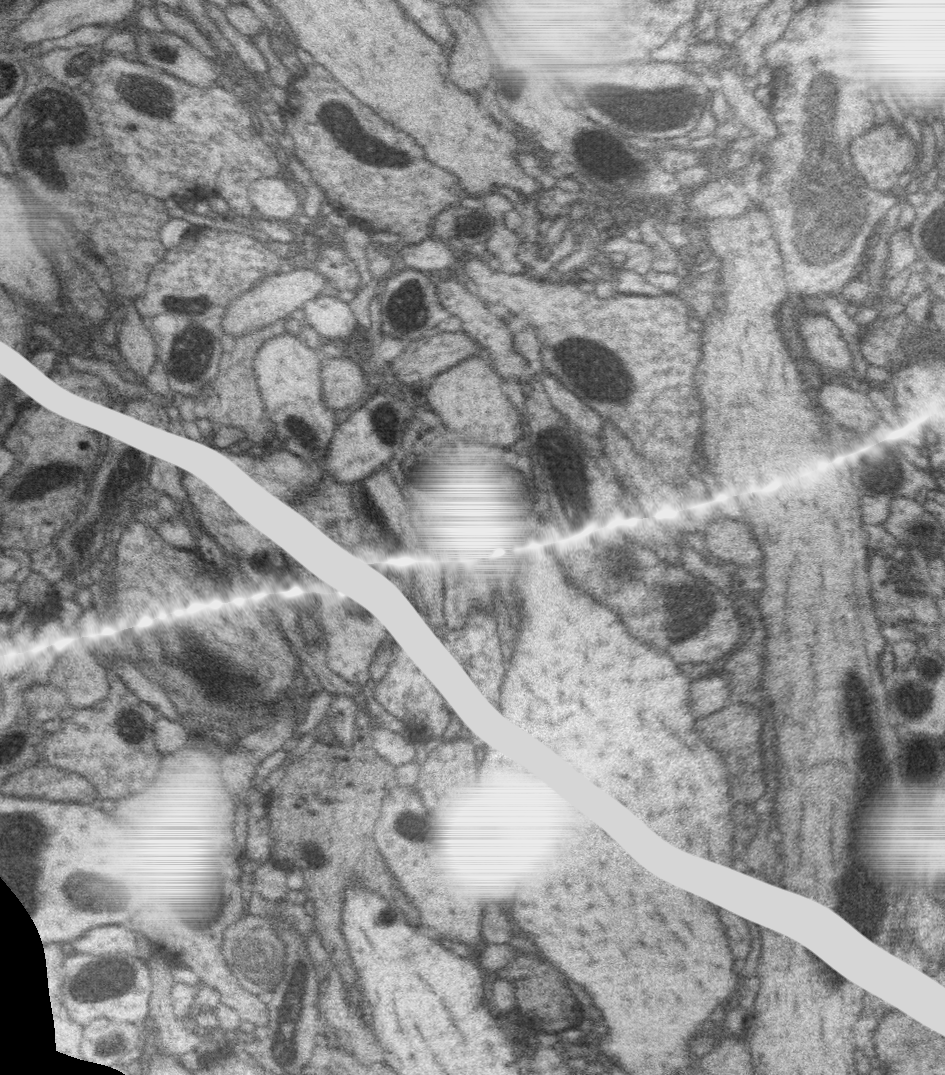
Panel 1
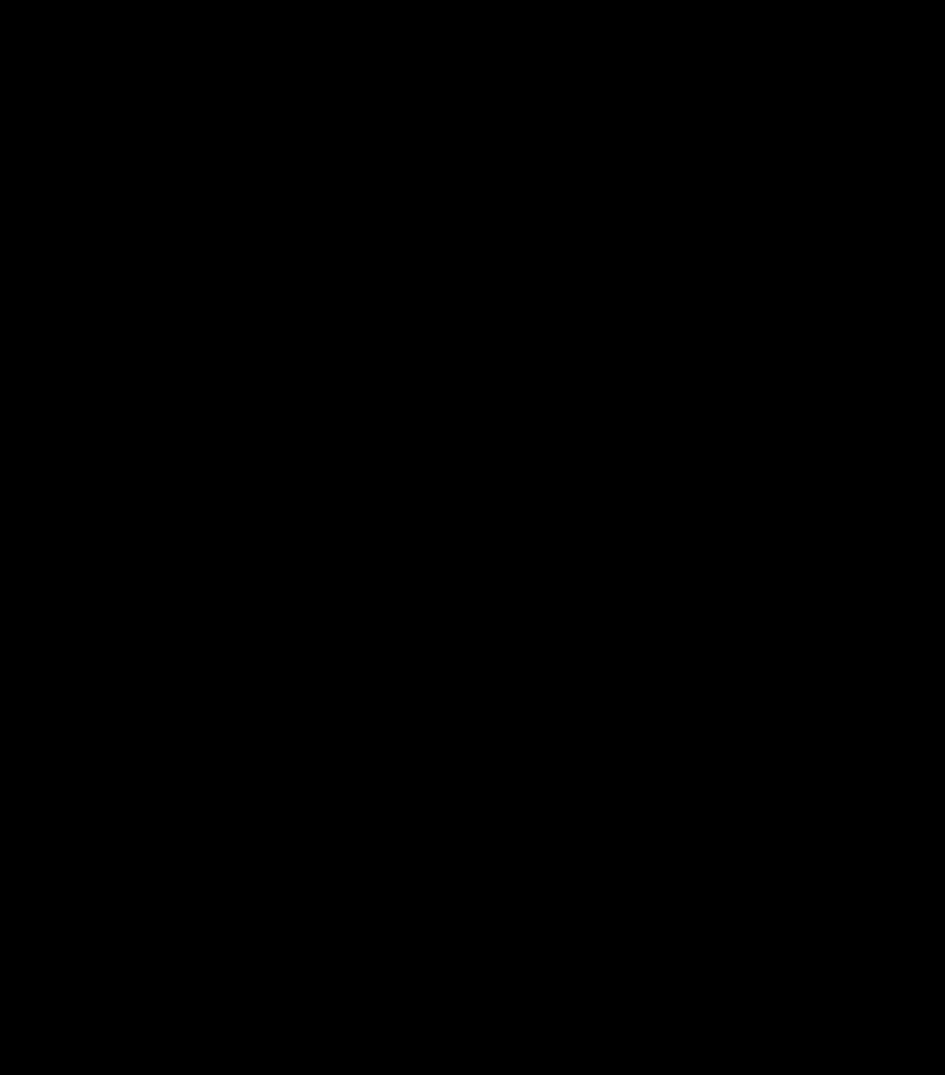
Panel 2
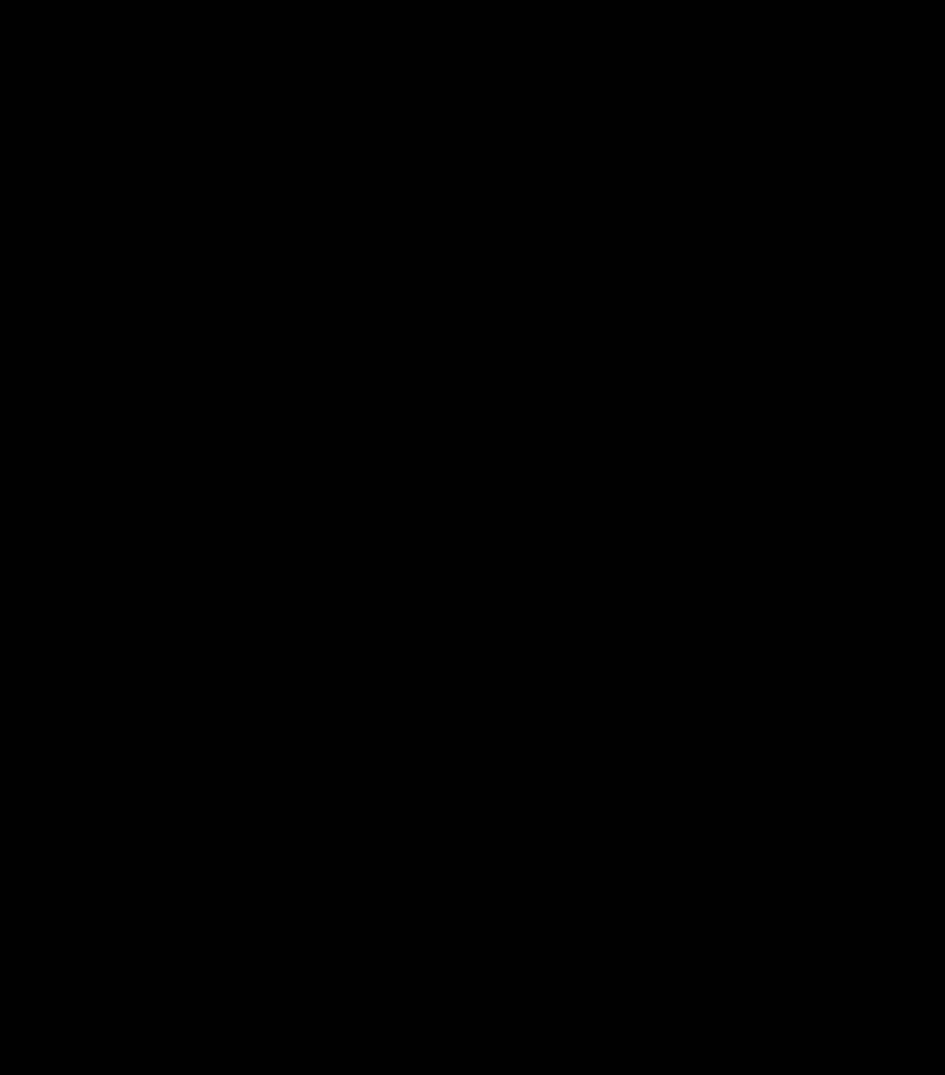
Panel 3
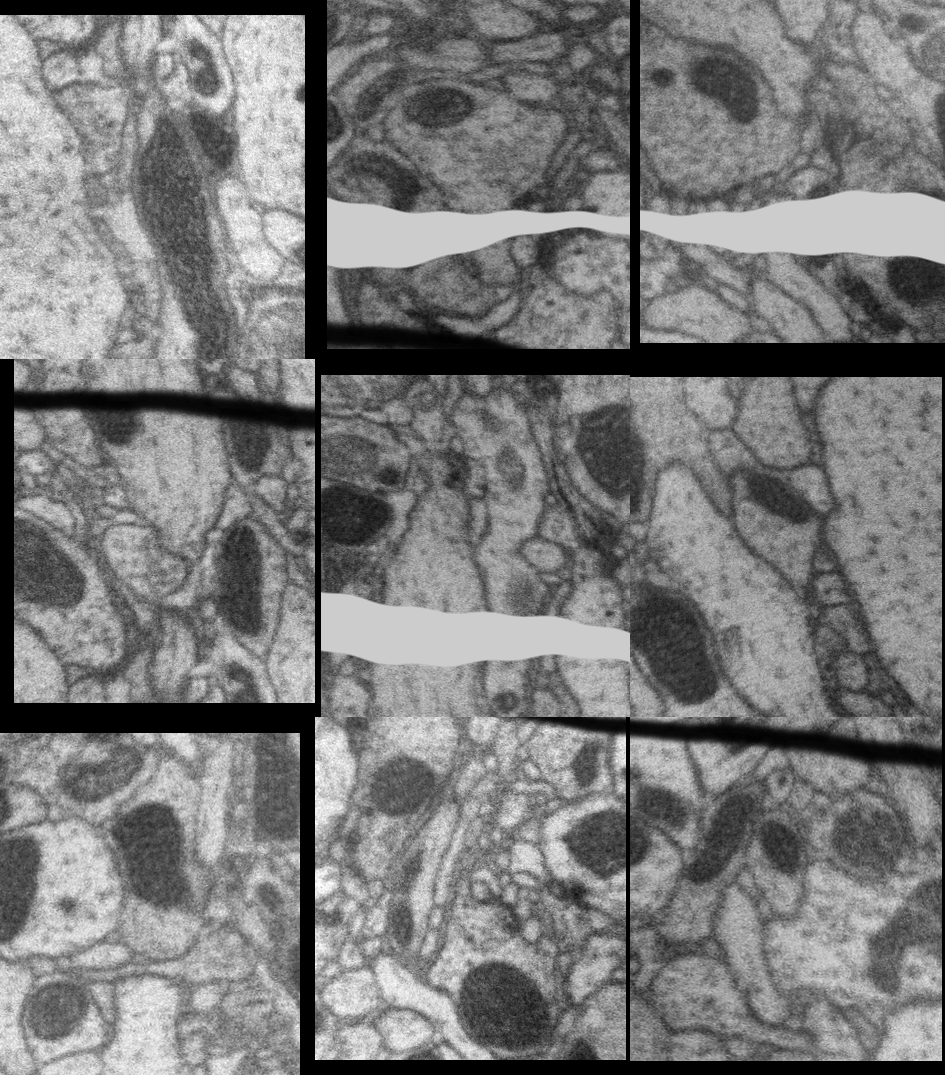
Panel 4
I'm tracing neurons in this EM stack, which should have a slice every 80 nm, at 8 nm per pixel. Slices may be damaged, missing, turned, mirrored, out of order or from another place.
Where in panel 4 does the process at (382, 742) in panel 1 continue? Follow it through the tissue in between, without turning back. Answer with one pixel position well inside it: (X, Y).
(706, 391)

